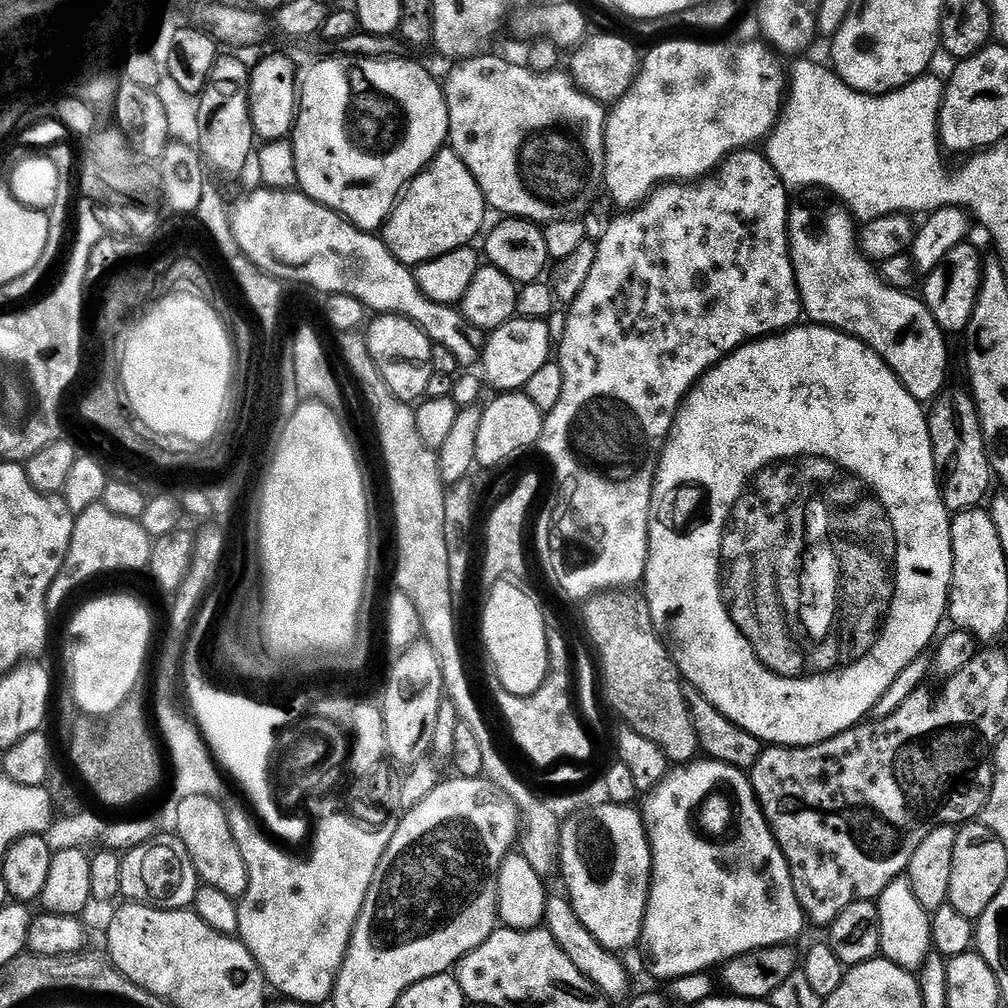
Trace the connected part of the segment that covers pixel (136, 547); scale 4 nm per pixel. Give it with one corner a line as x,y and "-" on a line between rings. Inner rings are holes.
103,502
82,510
72,525
70,550
66,554
62,570
58,578
54,578
48,591
49,613
56,614
75,588
82,587
95,576
104,576
107,572
136,572
139,568
147,569
151,562
153,543
153,538
139,519
131,520
122,514
114,514
114,510
107,508

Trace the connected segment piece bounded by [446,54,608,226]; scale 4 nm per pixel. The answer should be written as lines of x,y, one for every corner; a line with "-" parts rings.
476,54
471,58
465,59
464,64
460,64
452,72
448,84
446,80
446,95
448,97
448,140
450,141
451,151
458,154
458,158
462,158
462,162
470,170
470,174
474,174
474,178
478,182
478,186
484,195
484,203
489,209
492,208
496,212
504,212
500,214
526,214
527,219
541,226
545,224
553,224
559,220
578,220
587,217
587,212
596,204
600,192
605,191
604,186
604,167
606,166
606,124
608,122
608,112
602,114
602,144
584,144
584,142
574,142
574,144
518,144
520,138
520,128
522,134
538,124
538,122
528,122
528,114
524,114
524,90
528,88
528,80
532,80
534,69
525,66
523,63
511,64
508,60
503,60
500,56
484,56
485,54

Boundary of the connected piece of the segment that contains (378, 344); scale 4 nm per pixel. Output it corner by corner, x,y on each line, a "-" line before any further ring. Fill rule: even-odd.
376,314
366,326
369,354
388,389
402,402
415,405
425,399
433,374
433,342
422,329
406,317

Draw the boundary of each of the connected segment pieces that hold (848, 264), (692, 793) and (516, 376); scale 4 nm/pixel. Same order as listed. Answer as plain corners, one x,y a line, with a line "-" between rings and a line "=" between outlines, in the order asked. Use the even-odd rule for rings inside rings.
828,203
832,204
816,204
813,208
804,204
801,208
793,207
788,213
788,245
792,255
794,278
798,282
798,294
804,307
803,315
811,323
837,328
839,332
861,340
884,359
890,370
894,370
902,386
910,390
915,400
935,401
949,383
948,344
944,341
944,329
938,326
934,314
930,314
919,295
886,283
874,267
873,261
860,251
858,224
852,213
839,203
=
697,758
691,764
681,764
673,767
668,775
656,788
643,797
644,827
648,829
648,841
652,847
652,885
650,886
650,898
646,906
646,918
642,926
640,944
648,955
648,964
656,976
661,976
665,982
671,982
678,976
692,976
695,972
708,972
724,961
732,960
747,952
753,952
759,948
769,948
779,944
796,942
804,932
806,917
804,908
798,902
795,894
792,871
788,865
788,859
784,856
784,849
776,841
771,832
767,819
760,808
760,801
756,799
756,793
752,791
752,781
741,769
734,766
726,766
717,760
=
513,318
502,326
491,329
484,341
483,352
480,356
479,367
484,368
482,379
493,393
520,392
530,382
530,378
540,367
550,362
554,352
554,336
548,329
548,320
521,320

